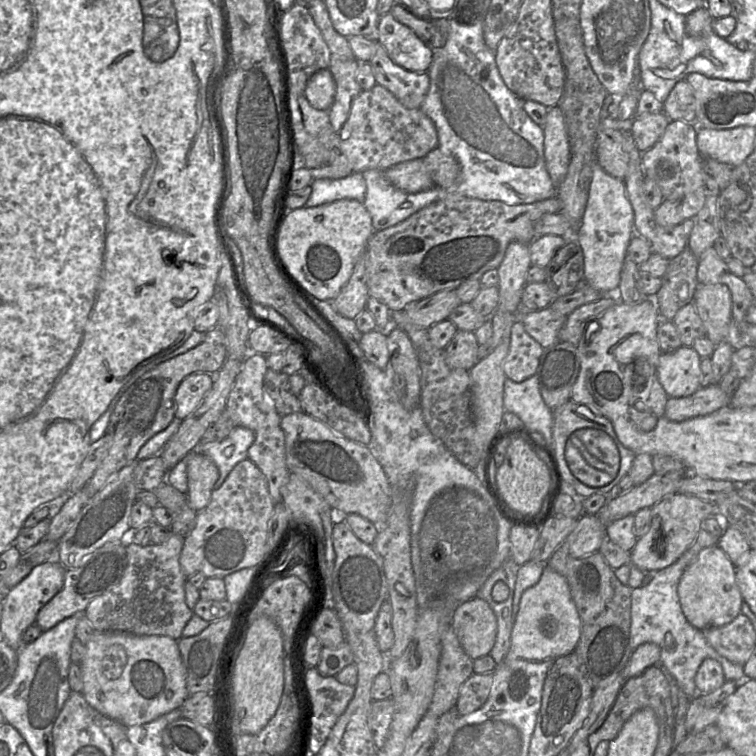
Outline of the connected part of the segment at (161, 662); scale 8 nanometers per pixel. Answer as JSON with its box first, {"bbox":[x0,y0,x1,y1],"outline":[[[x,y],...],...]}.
{"bbox":[79,632,189,727],"outline":[[[95,632],[79,665],[87,703],[125,727],[142,725],[180,708],[189,696],[178,640],[164,635]]]}

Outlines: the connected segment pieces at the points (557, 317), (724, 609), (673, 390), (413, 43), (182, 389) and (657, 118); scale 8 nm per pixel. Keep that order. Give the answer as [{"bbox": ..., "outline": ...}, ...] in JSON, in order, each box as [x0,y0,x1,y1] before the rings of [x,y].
[{"bbox":[519,306,567,348],"outline":[[[550,306],[528,311],[519,316],[526,332],[543,348],[549,347],[559,341],[559,332],[564,326],[567,315],[560,314]]]},{"bbox":[678,545,743,630],"outline":[[[718,545],[704,548],[683,572],[678,597],[688,622],[699,630],[721,627],[741,613],[743,598],[736,580],[736,566]]]},{"bbox":[656,346,702,398],"outline":[[[681,346],[672,352],[661,353],[656,368],[657,378],[671,398],[687,397],[698,391],[702,385],[701,357],[691,346]]]},{"bbox":[377,13,433,72],"outline":[[[386,13],[379,18],[377,41],[395,64],[408,71],[427,72],[431,65],[433,50],[427,47],[410,28],[398,22],[391,13]]]},{"bbox":[175,372,214,420],"outline":[[[197,372],[183,379],[175,394],[175,417],[184,420],[189,416],[212,388],[213,382],[214,374],[206,372]]]},{"bbox":[631,111,669,154],"outline":[[[663,111],[633,118],[631,134],[641,154],[661,138],[669,122]]]}]

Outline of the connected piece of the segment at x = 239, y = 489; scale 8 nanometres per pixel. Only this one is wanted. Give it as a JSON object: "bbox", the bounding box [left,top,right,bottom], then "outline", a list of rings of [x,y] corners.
{"bbox":[179,458,274,579],"outline":[[[249,458],[238,462],[222,485],[212,491],[209,504],[202,510],[196,511],[195,526],[184,539],[179,559],[187,579],[196,572],[203,573],[206,578],[224,578],[240,569],[259,565],[266,554],[268,523],[273,509],[274,501],[269,493],[265,475]]]}

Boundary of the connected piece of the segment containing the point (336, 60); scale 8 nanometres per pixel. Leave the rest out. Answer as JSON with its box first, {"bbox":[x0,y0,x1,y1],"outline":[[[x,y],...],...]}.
{"bbox":[328,54,362,132],"outline":[[[331,54],[329,71],[335,81],[335,96],[328,109],[329,124],[338,132],[346,121],[354,99],[362,91],[356,81],[356,71],[359,65],[357,59],[341,58]]]}

